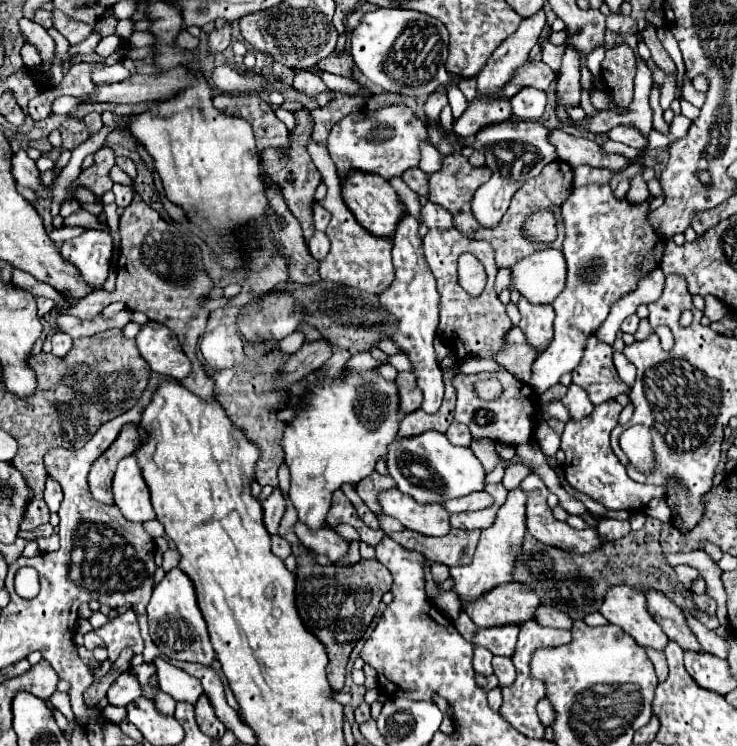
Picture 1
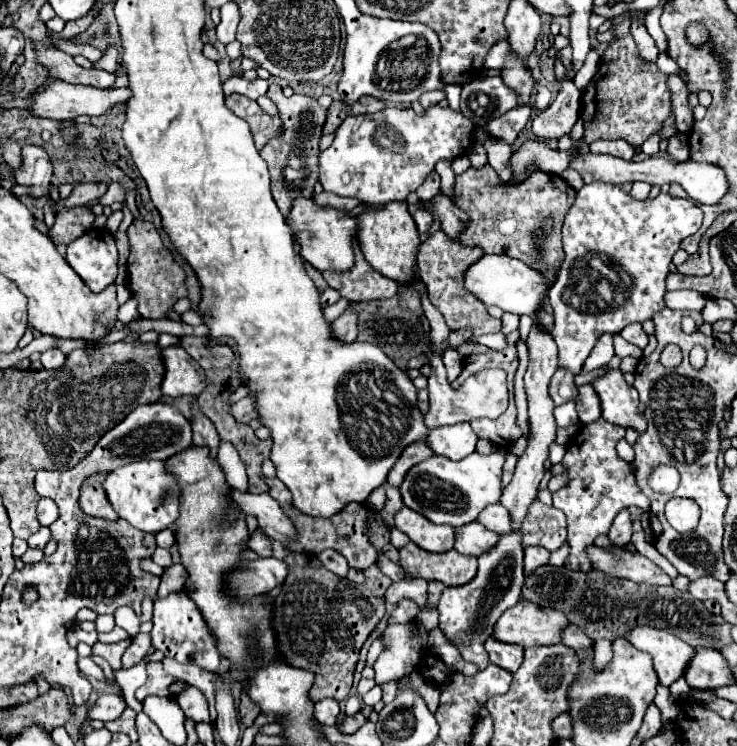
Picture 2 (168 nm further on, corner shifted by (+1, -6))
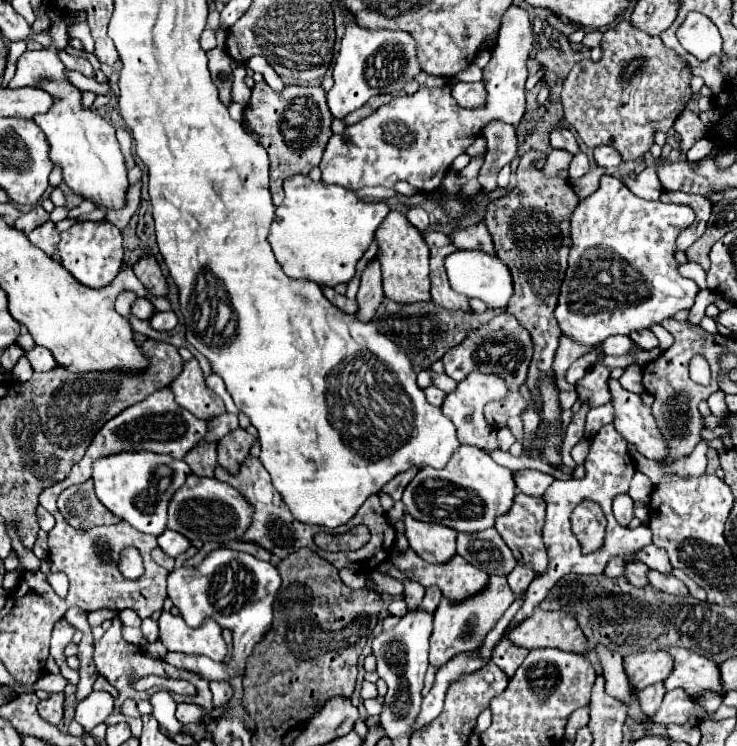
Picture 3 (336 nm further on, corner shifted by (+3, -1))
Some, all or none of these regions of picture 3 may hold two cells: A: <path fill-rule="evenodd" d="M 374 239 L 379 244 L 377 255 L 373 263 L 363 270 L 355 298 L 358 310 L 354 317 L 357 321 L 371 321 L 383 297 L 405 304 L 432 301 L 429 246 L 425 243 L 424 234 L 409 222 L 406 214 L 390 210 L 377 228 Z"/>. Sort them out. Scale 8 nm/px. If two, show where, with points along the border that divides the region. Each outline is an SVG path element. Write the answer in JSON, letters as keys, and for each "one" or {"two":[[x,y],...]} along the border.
{"A":{"two":[[375,259],[378,261],[381,272],[381,287],[384,296]]}}

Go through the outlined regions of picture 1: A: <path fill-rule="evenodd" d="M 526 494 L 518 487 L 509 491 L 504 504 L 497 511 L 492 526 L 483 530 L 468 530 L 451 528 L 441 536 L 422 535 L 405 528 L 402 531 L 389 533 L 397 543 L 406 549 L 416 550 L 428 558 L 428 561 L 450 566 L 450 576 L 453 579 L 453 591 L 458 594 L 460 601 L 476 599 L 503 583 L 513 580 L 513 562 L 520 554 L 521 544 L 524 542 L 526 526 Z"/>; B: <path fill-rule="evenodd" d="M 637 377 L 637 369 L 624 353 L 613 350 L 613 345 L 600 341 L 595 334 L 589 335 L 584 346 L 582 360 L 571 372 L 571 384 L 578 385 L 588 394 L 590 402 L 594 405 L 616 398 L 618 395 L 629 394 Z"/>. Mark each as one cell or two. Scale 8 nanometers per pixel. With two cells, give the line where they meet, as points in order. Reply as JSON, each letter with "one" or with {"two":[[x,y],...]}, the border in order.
{"A":{"two":[[481,530],[470,562],[465,565],[452,565],[450,567]]},"B":{"two":[[613,350],[612,361],[616,372],[629,389]]}}

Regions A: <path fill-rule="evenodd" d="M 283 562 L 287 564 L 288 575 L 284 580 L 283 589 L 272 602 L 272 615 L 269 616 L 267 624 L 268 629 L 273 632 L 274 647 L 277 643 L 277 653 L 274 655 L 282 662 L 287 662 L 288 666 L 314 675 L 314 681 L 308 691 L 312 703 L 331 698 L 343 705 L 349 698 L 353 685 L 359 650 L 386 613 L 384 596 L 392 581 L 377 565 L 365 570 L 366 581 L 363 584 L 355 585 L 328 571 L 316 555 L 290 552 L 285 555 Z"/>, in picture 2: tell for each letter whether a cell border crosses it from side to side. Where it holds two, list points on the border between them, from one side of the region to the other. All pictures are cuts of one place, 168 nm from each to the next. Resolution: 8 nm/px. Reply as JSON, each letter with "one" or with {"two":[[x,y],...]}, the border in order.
{"A":"one"}

